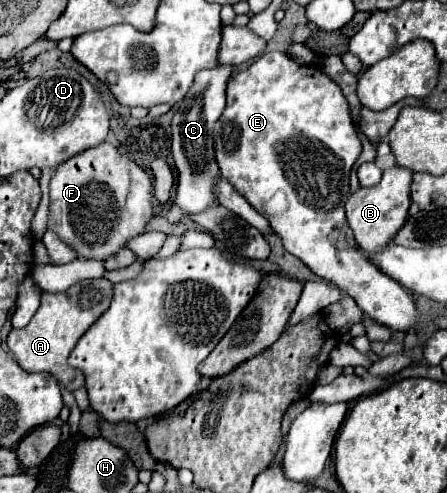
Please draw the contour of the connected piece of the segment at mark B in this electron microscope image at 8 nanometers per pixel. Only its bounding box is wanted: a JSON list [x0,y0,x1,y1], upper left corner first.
[346,165,414,253]

